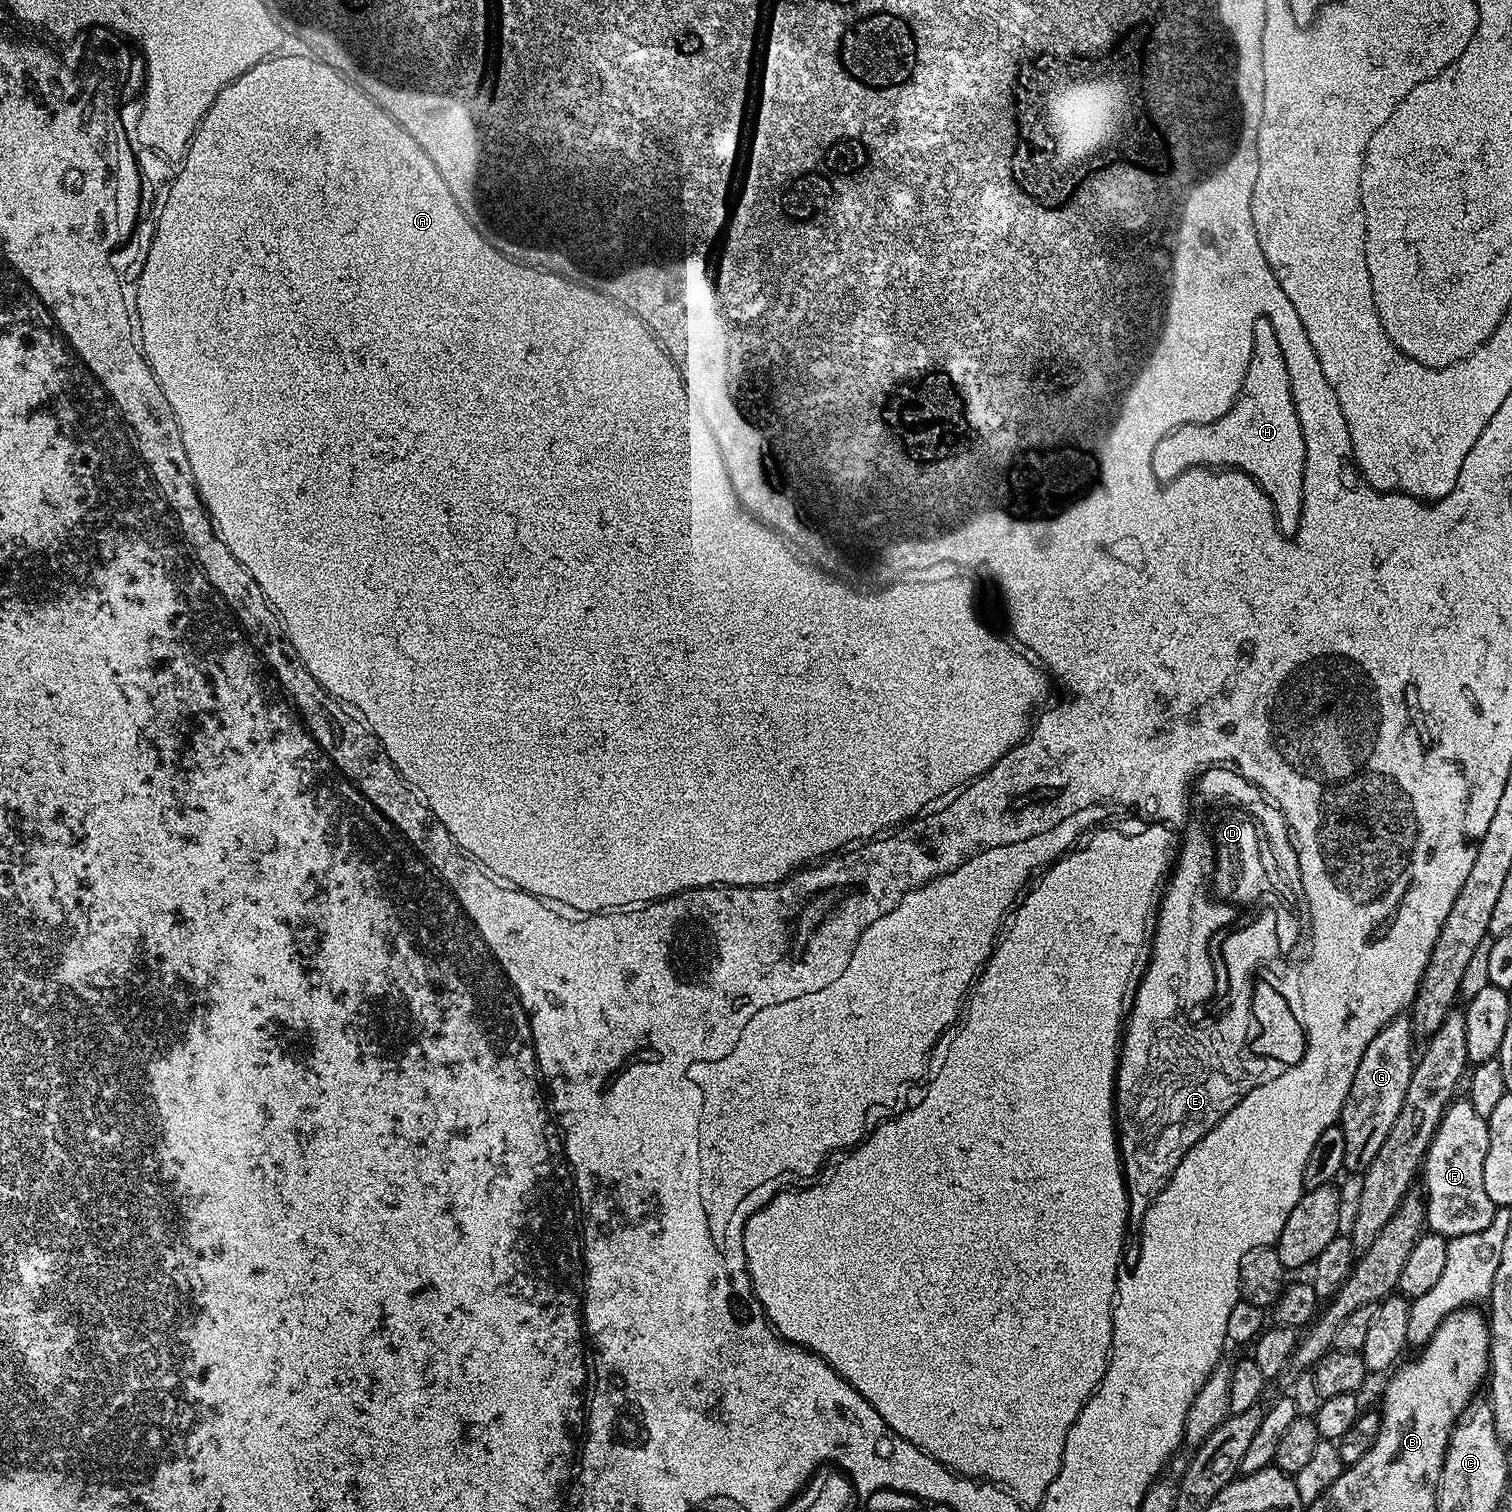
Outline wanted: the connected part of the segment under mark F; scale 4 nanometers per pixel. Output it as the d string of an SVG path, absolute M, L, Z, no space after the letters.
M1466 1098L1453 1099L1444 1117L1440 1119L1438 1130L1428 1147L1422 1165L1422 1180L1424 1176L1424 1219L1427 1227L1439 1236L1451 1238L1462 1234L1478 1234L1478 1230L1486 1230L1494 1218L1498 1205L1490 1202L1490 1194L1486 1194L1486 1150L1490 1146L1488 1122L1485 1116L1478 1114L1474 1106Z

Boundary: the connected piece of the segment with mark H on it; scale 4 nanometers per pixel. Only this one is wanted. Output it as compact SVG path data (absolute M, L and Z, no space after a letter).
M1259 316L1254 322L1254 350L1248 353L1248 369L1242 378L1240 392L1232 407L1221 411L1205 424L1183 424L1158 442L1152 451L1152 473L1161 482L1177 480L1191 468L1219 468L1245 472L1251 480L1259 484L1262 491L1272 500L1276 512L1276 526L1291 538L1300 529L1302 518L1302 482L1306 466L1306 446L1302 438L1302 426L1296 413L1296 397L1290 386L1288 360L1282 354L1280 333L1265 316Z

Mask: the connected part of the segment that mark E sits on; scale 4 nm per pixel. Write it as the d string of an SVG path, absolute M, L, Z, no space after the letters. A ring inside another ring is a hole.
M1205 873L1200 875L1200 885L1194 890L1192 908L1180 908L1180 912L1188 916L1188 944L1180 944L1180 953L1168 952L1168 980L1164 980L1164 976L1156 976L1156 980L1152 980L1151 970L1145 967L1130 1000L1114 1089L1120 1158L1124 1169L1124 1184L1128 1188L1129 1237L1141 1235L1145 1209L1165 1191L1162 1180L1171 1177L1183 1165L1184 1155L1199 1144L1203 1136L1208 1135L1208 1131L1215 1128L1216 1123L1223 1120L1224 1115L1232 1112L1240 1102L1236 1092L1228 1092L1228 1080L1224 1080L1224 1076L1244 1076L1240 1092L1247 1096L1251 1088L1257 1087L1265 1079L1264 1071L1274 1056L1272 1051L1258 1045L1276 1046L1280 1042L1279 1029L1269 1028L1265 1023L1260 1021L1259 1024L1256 1021L1252 1013L1254 992L1251 988L1244 991L1242 998L1216 1000L1212 1008L1208 1008L1208 1003L1218 996L1218 989L1212 984L1212 964L1208 964L1208 956L1204 956L1204 940L1212 940L1212 936L1216 936L1216 928L1220 928L1220 924L1228 924L1228 916L1232 916L1228 904L1220 904L1220 900L1224 900L1224 896L1216 892L1216 884L1208 884ZM1196 1052L1204 1052L1204 1056L1208 1056L1208 1064L1212 1064L1220 1076L1196 1076Z

